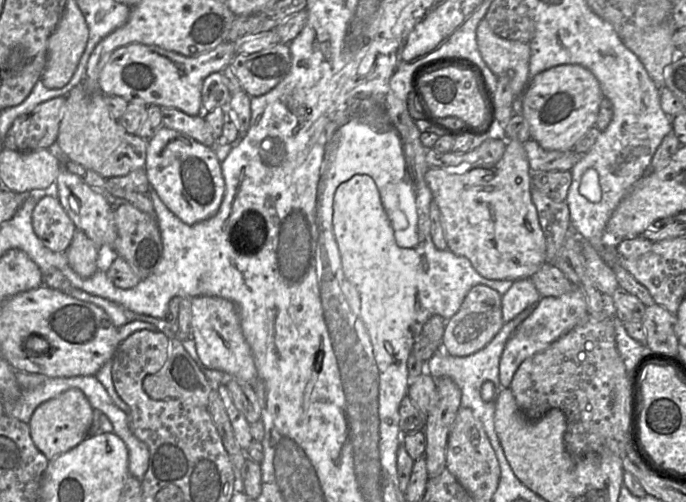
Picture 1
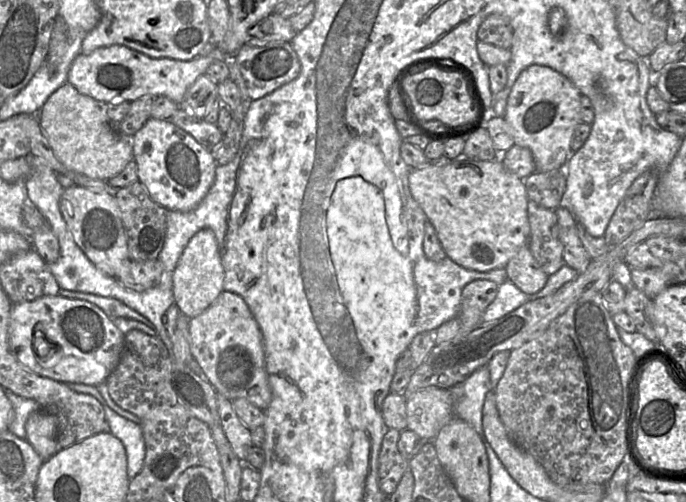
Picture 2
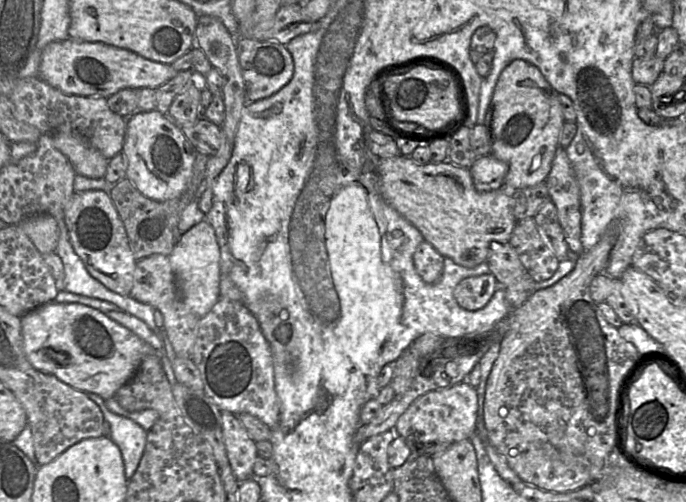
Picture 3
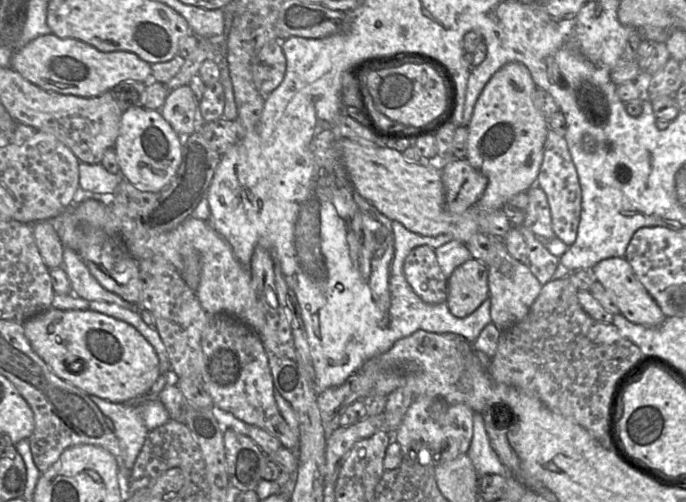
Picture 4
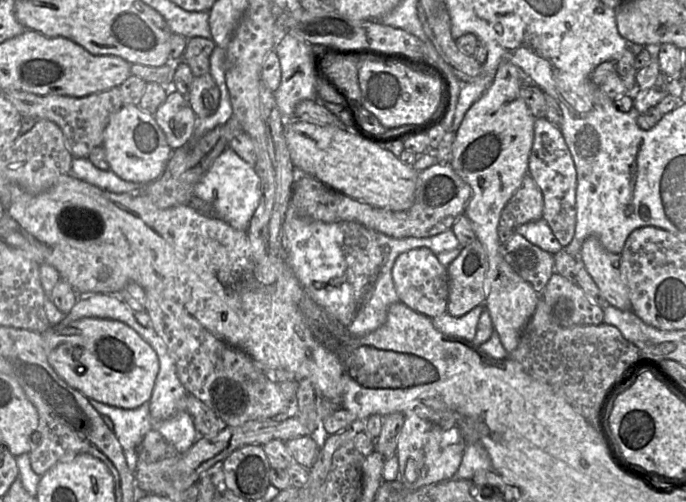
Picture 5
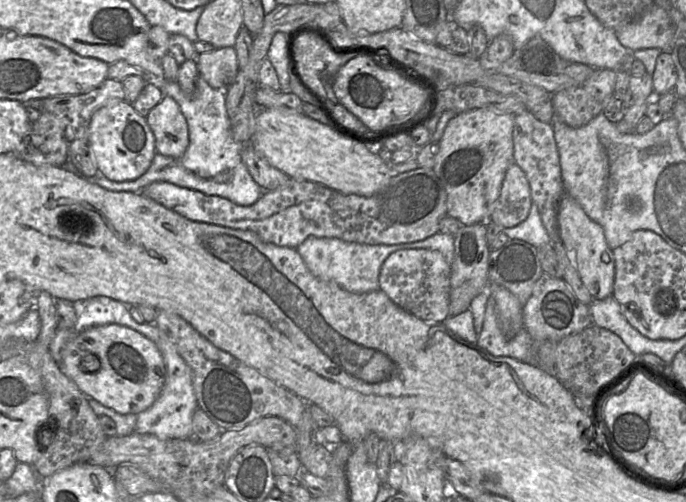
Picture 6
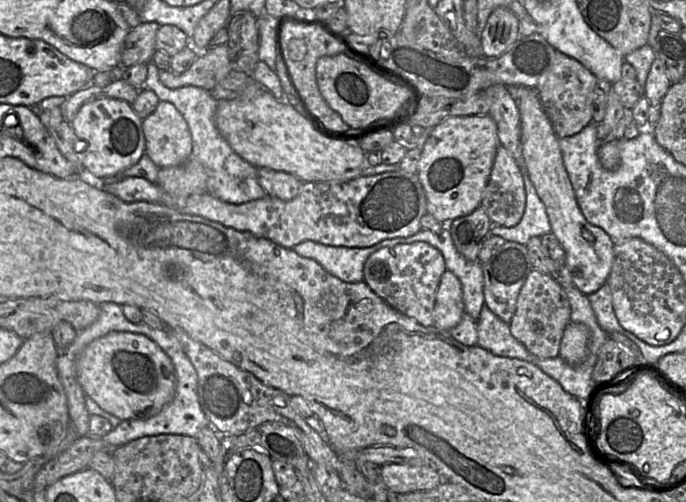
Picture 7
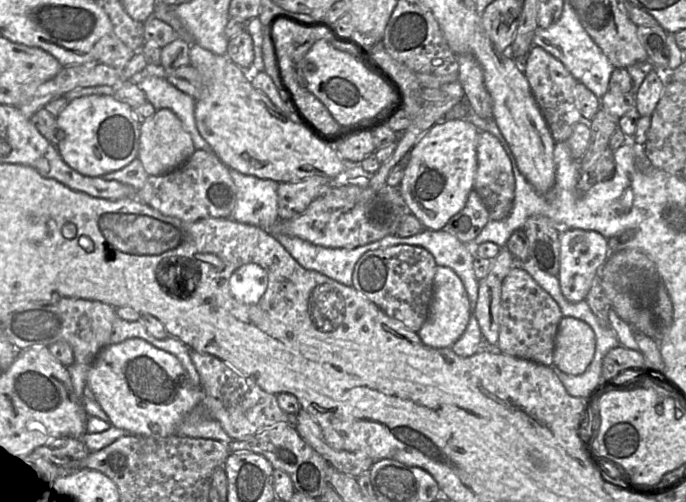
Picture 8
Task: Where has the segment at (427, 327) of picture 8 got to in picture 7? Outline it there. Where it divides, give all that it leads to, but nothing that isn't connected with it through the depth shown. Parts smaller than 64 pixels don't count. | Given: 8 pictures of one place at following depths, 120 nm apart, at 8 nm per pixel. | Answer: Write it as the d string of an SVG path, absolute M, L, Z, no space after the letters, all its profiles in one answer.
M446 270L442 276L436 293L433 312L433 325L445 331L456 327L465 313L463 292L460 280Z

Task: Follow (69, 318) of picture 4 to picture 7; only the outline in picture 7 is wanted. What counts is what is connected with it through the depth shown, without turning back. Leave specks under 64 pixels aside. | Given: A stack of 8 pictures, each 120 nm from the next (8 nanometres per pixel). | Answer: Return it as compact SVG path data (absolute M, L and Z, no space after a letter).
M110 332L88 344L77 358L76 376L85 396L122 421L157 415L176 389L171 359L146 336L129 332Z

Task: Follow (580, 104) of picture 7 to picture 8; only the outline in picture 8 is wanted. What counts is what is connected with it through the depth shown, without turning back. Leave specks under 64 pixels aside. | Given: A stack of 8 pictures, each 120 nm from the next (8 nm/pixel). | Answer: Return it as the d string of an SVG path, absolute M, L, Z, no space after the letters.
M532 46L524 57L524 66L521 71L526 76L532 94L541 109L548 124L551 135L556 142L567 140L573 132L574 126L583 117L577 109L573 89L577 79L566 69L564 64L539 46Z

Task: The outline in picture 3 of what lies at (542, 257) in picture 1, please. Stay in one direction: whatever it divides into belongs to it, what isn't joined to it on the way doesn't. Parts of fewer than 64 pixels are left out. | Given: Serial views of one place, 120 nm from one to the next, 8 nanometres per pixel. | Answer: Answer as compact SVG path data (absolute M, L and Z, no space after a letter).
M397 156L390 158L377 158L377 174L378 174L378 188L384 199L394 207L403 217L411 222L422 233L424 240L430 243L443 257L448 257L456 264L466 267L474 268L484 262L490 253L490 244L492 242L509 243L509 239L516 225L516 219L513 214L514 194L517 189L511 187L504 187L493 191L480 191L476 189L473 183L471 173L468 168L457 166L451 162L427 163L418 164L409 156Z

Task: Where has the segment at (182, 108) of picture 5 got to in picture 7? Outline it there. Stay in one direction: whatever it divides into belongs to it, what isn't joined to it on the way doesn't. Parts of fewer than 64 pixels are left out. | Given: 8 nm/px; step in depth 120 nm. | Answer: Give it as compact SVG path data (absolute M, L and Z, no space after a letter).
M158 102L155 110L142 120L142 130L145 137L145 155L159 169L182 165L191 158L191 133L185 119L172 103Z

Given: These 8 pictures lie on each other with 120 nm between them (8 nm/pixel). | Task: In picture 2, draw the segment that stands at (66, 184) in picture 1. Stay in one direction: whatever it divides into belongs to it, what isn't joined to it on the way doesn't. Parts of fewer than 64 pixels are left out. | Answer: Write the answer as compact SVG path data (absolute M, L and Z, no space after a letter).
M73 185L60 197L60 211L77 246L96 268L117 278L123 263L129 259L127 236L114 194L95 193Z

